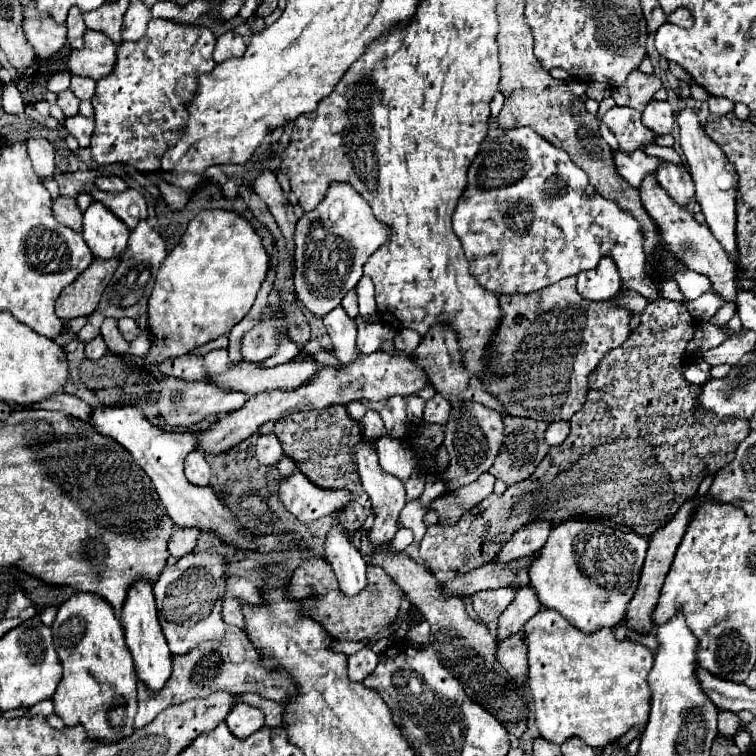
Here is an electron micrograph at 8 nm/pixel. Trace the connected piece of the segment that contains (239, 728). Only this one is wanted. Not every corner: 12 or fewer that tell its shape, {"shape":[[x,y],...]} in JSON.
{"shape":[[246,703],[230,711],[226,725],[246,739],[264,727],[264,713]]}

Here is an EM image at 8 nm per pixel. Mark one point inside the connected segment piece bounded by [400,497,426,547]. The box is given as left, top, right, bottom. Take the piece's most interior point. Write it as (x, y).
(412, 517)

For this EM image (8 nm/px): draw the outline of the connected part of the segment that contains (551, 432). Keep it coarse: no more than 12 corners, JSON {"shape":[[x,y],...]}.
{"shape":[[554,421],[546,429],[546,441],[558,445],[568,437],[570,423]]}

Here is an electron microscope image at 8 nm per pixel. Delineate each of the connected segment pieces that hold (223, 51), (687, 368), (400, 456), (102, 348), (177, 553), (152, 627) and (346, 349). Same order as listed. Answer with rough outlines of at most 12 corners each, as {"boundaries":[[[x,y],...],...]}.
{"boundaries":[[[226,31],[216,41],[214,61],[222,63],[230,57],[242,57],[244,39]],[[702,359],[684,365],[684,377],[702,385],[710,379],[710,367]],[[376,441],[380,467],[402,483],[418,465],[408,441]],[[102,337],[86,343],[84,355],[100,359],[108,353]],[[180,529],[170,539],[170,555],[194,551],[198,529]],[[136,581],[120,611],[138,679],[160,691],[172,675],[152,585]],[[342,307],[326,315],[324,327],[334,353],[352,363],[358,325]]]}

